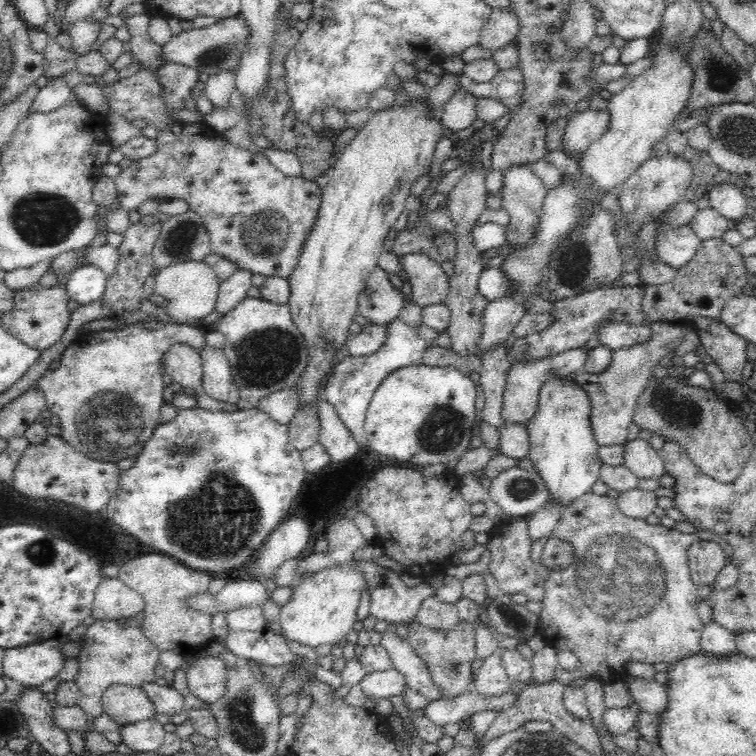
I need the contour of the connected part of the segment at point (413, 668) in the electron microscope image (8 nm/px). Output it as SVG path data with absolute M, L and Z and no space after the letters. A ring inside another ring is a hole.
M385 631L382 635L380 645L390 655L392 667L404 675L407 686L427 699L444 699L442 689L432 681L426 663L414 652L407 639L398 637L396 632L392 634Z

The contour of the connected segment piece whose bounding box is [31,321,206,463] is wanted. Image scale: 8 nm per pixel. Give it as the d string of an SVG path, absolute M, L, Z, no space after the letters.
M165 321L156 326L156 328L142 328L141 325L131 324L129 327L125 327L121 330L101 330L101 331L87 331L78 334L72 344L68 345L66 351L61 355L60 368L57 370L49 370L39 379L31 388L42 388L43 395L46 400L46 407L52 412L52 416L60 417L60 428L62 430L61 437L68 441L72 448L76 452L82 453L84 456L90 459L100 460L102 462L117 463L123 458L136 457L140 452L142 452L142 446L146 440L148 440L154 433L154 430L160 424L160 410L162 405L165 403L164 400L164 376L161 368L161 362L163 361L163 355L166 350L174 344L190 344L195 350L201 350L203 338L206 335L204 331L200 329L199 324L184 324L184 323L174 323L171 321Z

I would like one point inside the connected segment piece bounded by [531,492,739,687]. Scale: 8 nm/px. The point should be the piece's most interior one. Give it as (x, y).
(628, 597)

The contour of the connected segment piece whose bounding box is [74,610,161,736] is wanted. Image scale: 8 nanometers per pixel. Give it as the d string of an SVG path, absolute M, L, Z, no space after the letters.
M143 610L127 620L96 619L81 639L84 645L76 656L79 669L74 683L80 690L77 704L87 716L87 725L80 731L83 736L94 730L94 720L103 713L102 696L110 685L120 683L141 687L142 683L152 682L156 678L154 668L159 663L158 655L161 652L142 633L140 624L143 620Z

